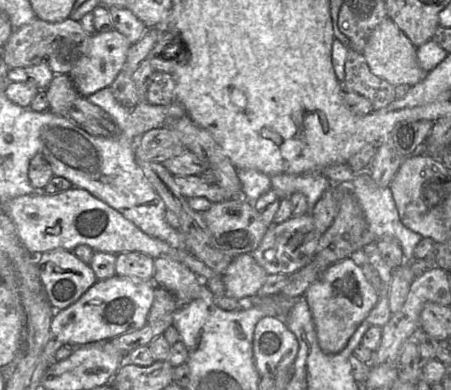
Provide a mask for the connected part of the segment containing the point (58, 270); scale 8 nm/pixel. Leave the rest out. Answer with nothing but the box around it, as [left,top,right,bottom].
[36,251,97,311]

